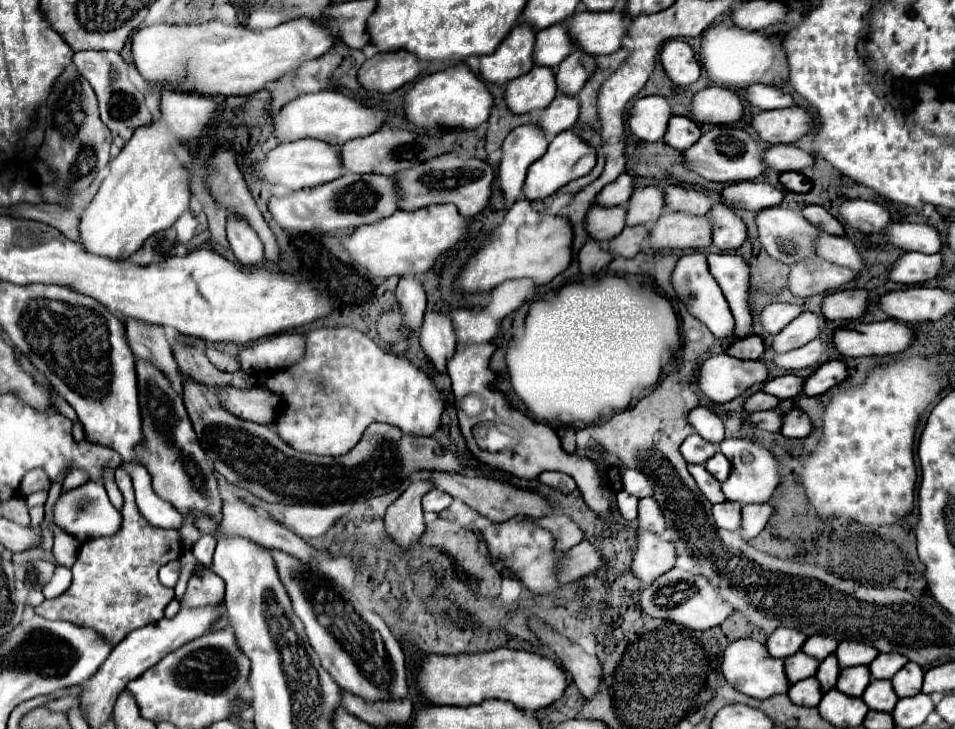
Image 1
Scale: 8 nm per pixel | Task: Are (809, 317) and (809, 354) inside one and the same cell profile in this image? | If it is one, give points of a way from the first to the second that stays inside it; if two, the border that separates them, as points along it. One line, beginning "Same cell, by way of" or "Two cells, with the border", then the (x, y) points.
Two cells, with the border (775, 354), (790, 352), (795, 348), (805, 346), (805, 344), (808, 344), (809, 342), (811, 342), (811, 340), (814, 340), (815, 338), (821, 337)

